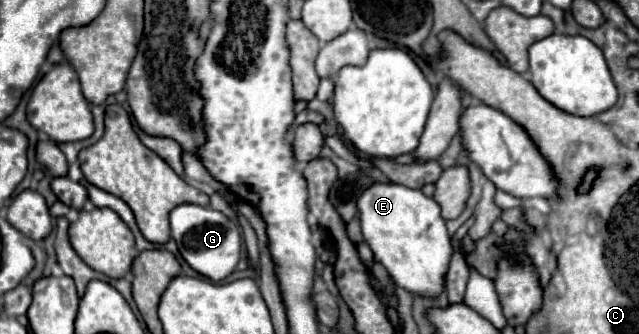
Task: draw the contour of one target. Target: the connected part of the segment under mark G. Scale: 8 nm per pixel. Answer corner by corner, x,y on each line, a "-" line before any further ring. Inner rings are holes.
180,204
170,212
170,228
172,238
178,244
180,256
188,262
190,268
200,272
202,276
220,282
230,276
240,260
240,232
238,226
228,220
222,212
212,210
210,206
198,204

